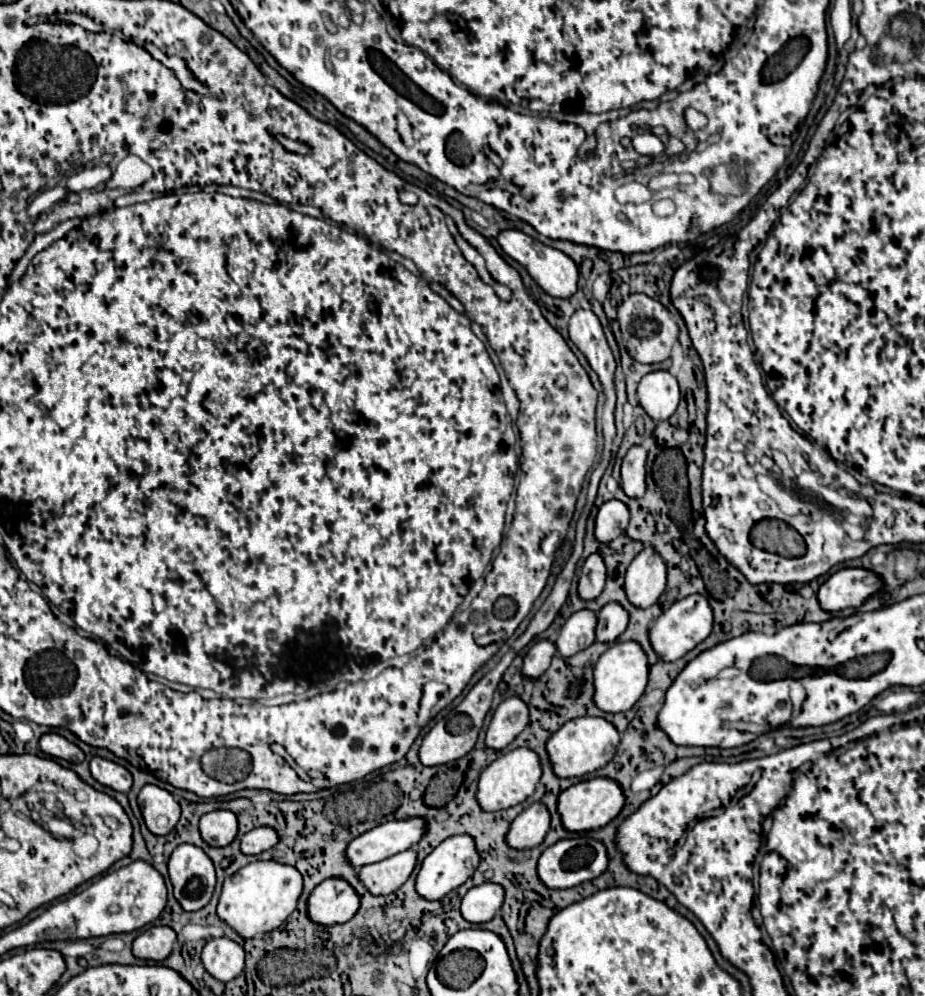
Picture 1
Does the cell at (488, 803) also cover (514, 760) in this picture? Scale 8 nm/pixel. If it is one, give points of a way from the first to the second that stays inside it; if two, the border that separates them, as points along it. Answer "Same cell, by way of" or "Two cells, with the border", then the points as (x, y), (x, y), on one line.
Same cell, by way of (502, 782)

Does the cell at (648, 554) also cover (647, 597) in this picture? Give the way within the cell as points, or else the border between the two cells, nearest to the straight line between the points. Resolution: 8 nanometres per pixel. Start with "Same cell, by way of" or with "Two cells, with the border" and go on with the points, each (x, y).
Same cell, by way of (644, 576)

